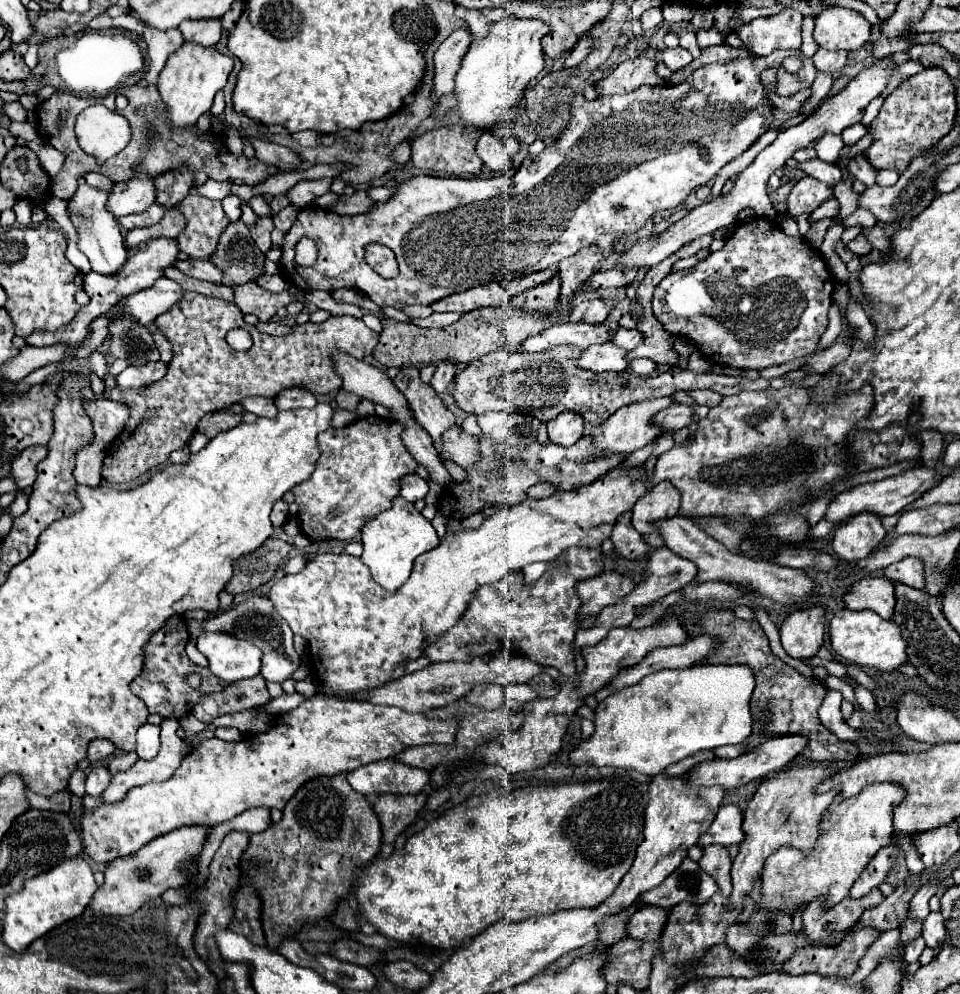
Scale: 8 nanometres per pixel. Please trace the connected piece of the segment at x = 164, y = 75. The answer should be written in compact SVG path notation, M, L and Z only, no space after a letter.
M184 42L166 62L158 78L158 90L168 106L168 120L174 126L196 124L196 120L210 110L214 94L224 88L228 74L234 68L234 60L220 54L214 46L200 46L196 42Z

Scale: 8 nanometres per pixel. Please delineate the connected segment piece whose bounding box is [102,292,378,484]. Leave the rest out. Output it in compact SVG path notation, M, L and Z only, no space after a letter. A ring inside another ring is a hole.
M186 292L180 298L180 302L176 302L168 312L160 314L154 320L154 324L172 344L172 360L168 362L166 376L138 390L120 388L118 384L114 388L104 388L104 398L126 404L130 408L130 418L126 420L126 426L108 444L106 458L102 462L102 480L106 480L108 484L124 484L136 480L144 472L166 464L170 452L186 446L188 440L196 434L196 426L202 420L202 416L224 410L232 404L240 404L240 400L244 400L246 396L276 398L278 392L290 386L306 388L312 394L328 394L332 390L338 390L342 382L334 366L334 352L346 352L356 360L364 360L364 356L368 356L374 350L378 340L378 334L354 316L330 316L320 324L306 322L302 326L296 326L294 332L288 336L268 336L258 332L256 326L246 324L242 312L232 302L226 302L222 298L208 298L198 292ZM232 328L244 328L250 332L254 340L250 350L236 352L234 348L230 348L230 344L226 342L226 334Z

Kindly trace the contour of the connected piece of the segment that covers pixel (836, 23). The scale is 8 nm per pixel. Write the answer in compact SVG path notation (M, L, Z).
M824 8L816 16L814 40L826 50L858 50L870 38L870 22L856 10L848 8Z

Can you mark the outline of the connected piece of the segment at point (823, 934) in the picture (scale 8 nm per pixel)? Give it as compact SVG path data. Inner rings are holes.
M874 888L860 900L844 898L844 902L838 902L832 910L820 910L814 902L802 912L802 930L812 944L838 946L844 934L856 926L862 912L878 906L882 900L882 892Z

